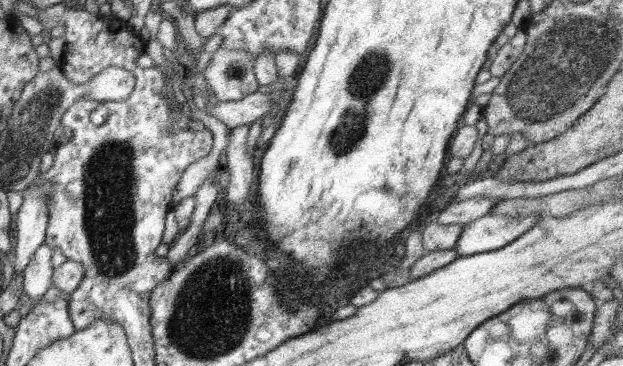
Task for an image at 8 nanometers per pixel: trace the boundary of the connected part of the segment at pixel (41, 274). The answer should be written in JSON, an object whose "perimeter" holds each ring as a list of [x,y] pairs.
{"perimeter":[[[43,243],[35,254],[32,261],[23,271],[23,289],[25,295],[31,297],[33,303],[41,302],[45,292],[52,286],[54,268],[52,267],[53,249],[46,243]]]}

